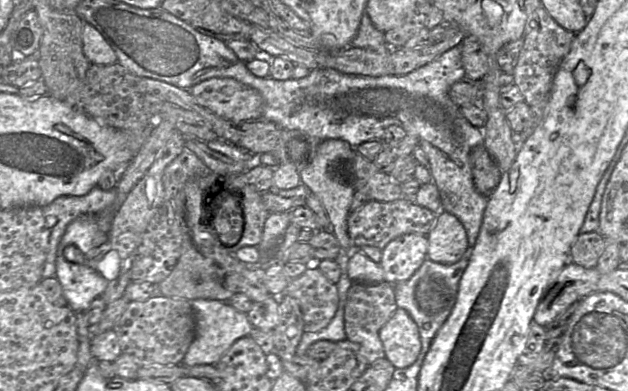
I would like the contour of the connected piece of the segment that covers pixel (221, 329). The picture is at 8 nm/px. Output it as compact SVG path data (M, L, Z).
M195 299L190 302L195 318L196 334L182 360L181 364L184 366L215 365L235 341L248 336L253 329L248 315L237 311L226 301Z

